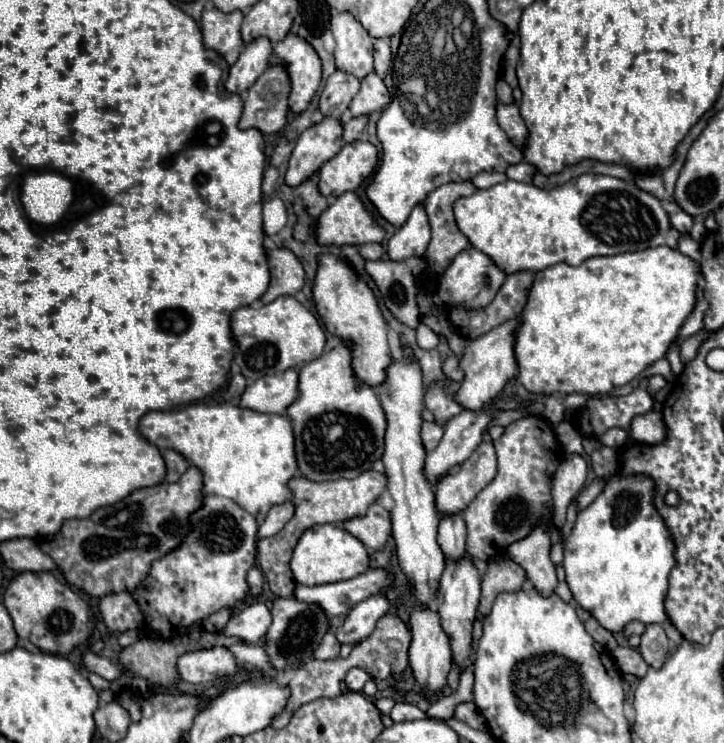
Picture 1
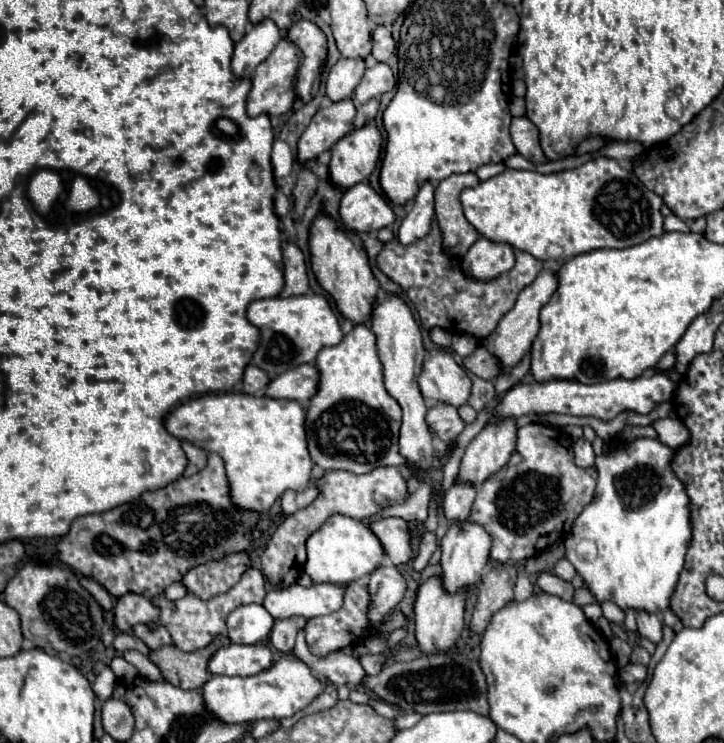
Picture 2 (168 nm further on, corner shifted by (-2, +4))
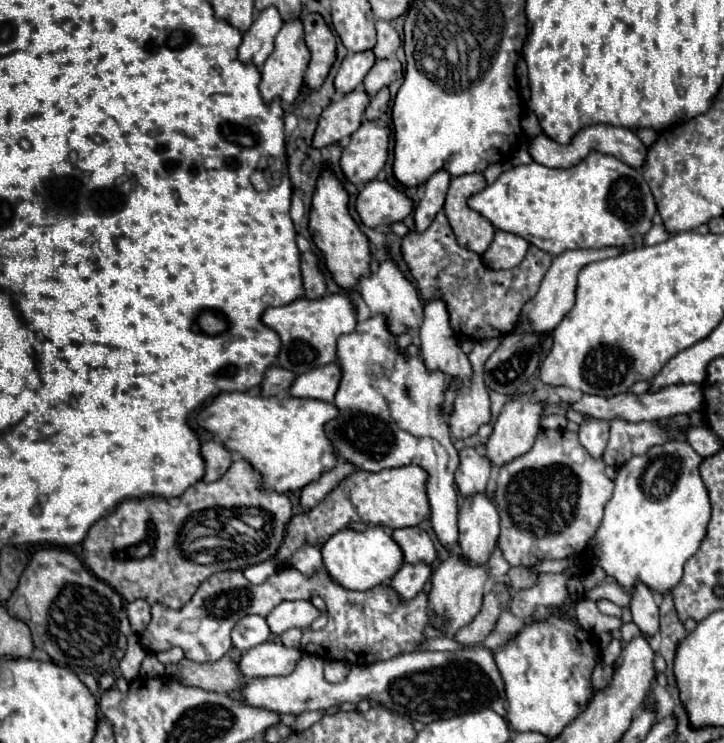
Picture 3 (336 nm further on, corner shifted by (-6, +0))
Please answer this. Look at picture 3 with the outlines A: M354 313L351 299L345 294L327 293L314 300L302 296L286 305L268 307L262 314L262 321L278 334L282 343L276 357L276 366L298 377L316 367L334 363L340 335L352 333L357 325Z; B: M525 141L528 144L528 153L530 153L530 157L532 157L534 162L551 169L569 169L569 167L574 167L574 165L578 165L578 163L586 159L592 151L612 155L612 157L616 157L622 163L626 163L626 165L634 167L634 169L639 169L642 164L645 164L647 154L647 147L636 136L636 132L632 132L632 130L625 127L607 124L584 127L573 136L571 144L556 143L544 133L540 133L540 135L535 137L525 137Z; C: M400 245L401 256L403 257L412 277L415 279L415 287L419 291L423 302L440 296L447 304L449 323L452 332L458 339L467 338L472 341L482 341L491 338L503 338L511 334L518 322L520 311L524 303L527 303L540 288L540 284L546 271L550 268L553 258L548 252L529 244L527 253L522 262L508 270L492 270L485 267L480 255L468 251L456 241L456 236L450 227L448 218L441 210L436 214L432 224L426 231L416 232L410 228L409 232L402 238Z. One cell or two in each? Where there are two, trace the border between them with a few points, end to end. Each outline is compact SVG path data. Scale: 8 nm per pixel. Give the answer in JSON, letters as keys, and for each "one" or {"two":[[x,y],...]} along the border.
{"A":"one","B":"one","C":"one"}

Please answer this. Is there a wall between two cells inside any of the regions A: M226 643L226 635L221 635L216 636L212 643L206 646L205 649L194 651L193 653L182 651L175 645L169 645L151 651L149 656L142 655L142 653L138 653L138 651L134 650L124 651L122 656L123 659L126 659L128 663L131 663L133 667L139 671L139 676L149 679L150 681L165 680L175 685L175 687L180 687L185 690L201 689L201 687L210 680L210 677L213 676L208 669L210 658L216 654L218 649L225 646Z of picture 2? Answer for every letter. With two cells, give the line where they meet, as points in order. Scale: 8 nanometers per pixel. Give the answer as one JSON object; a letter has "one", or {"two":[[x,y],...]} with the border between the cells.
{"A":{"two":[[149,656],[149,660],[158,669],[163,679]]}}

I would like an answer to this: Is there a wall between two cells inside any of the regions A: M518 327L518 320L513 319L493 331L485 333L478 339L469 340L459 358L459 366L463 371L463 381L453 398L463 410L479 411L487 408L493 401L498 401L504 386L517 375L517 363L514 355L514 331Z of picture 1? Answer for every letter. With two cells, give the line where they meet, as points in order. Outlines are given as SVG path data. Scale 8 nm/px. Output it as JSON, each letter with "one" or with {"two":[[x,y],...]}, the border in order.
{"A":"one"}

